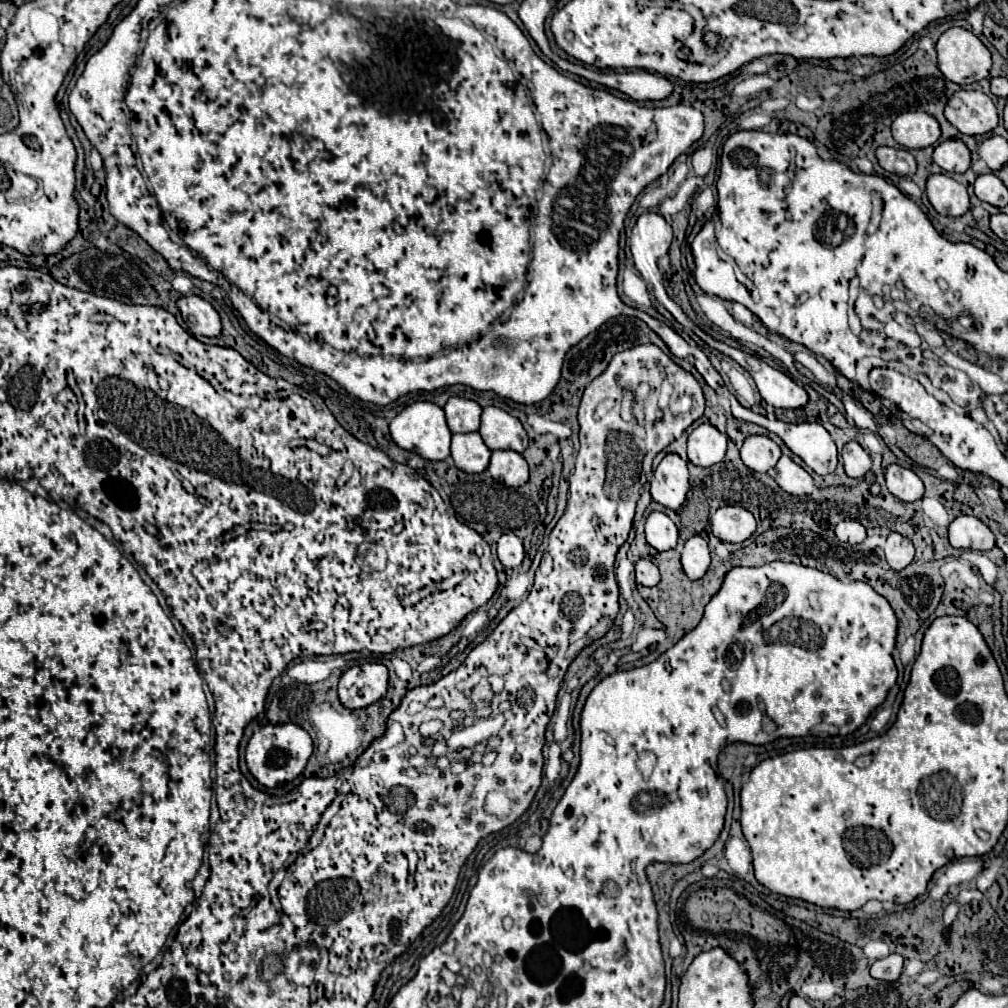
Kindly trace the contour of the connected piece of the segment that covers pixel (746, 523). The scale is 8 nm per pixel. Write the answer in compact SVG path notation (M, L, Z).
M737 505L721 507L711 517L711 531L717 539L727 543L743 543L755 533L755 517Z

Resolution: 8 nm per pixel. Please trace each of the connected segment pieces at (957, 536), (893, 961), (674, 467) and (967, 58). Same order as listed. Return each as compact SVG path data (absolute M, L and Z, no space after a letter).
M961 515L949 525L949 543L955 549L989 551L995 547L995 535L977 517Z
M887 955L871 965L871 975L879 981L897 981L903 973L903 957L901 955Z
M667 453L651 477L653 501L667 509L679 509L685 503L689 491L687 461L675 453Z
M951 27L939 37L937 55L941 73L957 85L973 85L989 77L989 49L963 27Z

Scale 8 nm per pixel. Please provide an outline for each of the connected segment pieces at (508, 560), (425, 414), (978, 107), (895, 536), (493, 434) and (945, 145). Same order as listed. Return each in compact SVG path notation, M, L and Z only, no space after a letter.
M505 533L497 541L497 557L505 567L519 567L525 559L523 541L515 533Z
M417 401L409 407L405 407L393 421L391 421L391 437L393 441L407 449L415 451L417 455L429 459L429 461L443 461L449 457L449 441L451 441L451 429L445 421L445 411L431 403L431 401Z
M957 91L945 107L945 117L965 135L985 135L999 123L995 103L981 91Z
M891 533L885 543L885 555L887 555L887 563L899 571L899 569L905 569L913 561L915 547L907 537L899 533Z
M499 407L483 409L479 433L491 451L513 449L517 453L523 453L529 443L527 431L523 429L521 421Z
M951 139L951 141L943 141L939 145L935 145L935 153L933 153L933 161L951 173L965 173L971 167L971 151L967 149L967 145L959 139Z

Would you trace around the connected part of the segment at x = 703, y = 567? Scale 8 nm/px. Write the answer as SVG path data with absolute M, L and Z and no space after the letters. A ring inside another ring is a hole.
M699 535L691 537L685 543L683 553L681 553L681 565L683 565L685 573L687 573L687 577L691 581L701 579L709 569L709 561L711 561L711 557L709 557L707 541L703 537L699 537Z

